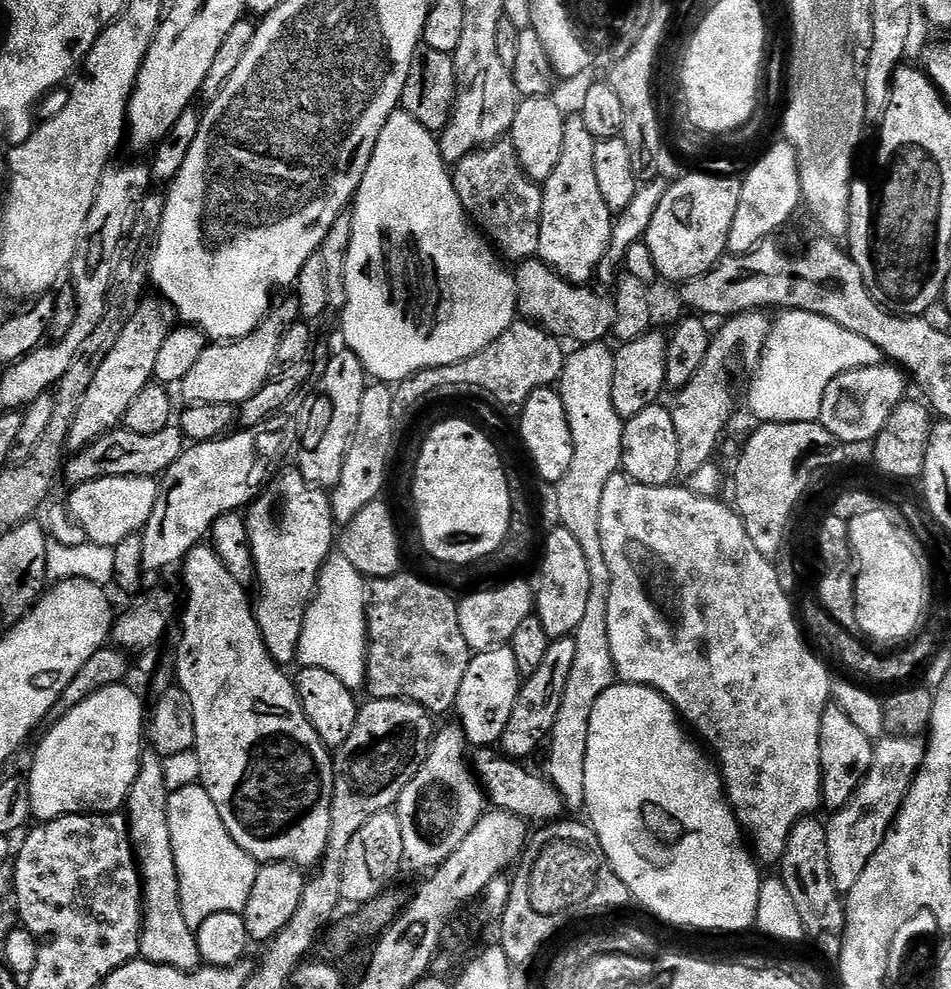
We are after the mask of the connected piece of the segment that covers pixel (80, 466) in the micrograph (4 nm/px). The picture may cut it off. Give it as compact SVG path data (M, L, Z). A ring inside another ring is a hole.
M170 426L166 430L162 430L158 434L134 434L126 427L118 427L113 432L102 434L102 438L98 438L90 446L86 446L82 451L67 457L66 463L62 468L63 479L69 480L69 485L89 484L103 476L151 476L159 477L169 466L175 462L177 458L184 452L186 441L184 435L180 433L179 427Z

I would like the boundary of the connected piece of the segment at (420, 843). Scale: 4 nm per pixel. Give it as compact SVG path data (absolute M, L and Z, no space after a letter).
M451 722L444 729L437 731L432 737L432 747L428 749L428 757L424 759L424 764L418 770L418 774L414 774L414 778L402 790L402 794L396 799L395 814L398 817L398 826L402 826L402 850L404 851L404 864L412 872L424 872L420 874L428 874L440 867L442 862L446 862L446 858L450 858L450 854L454 854L454 850L458 850L458 846L462 846L466 834L470 834L470 830L474 830L474 826L480 821L480 817L486 811L486 797L482 791L481 785L478 783L477 777L474 775L473 769L464 759L468 756L470 745L464 738L464 731L460 729L459 723Z

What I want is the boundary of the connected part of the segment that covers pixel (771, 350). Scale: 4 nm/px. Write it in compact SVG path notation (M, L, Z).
M791 310L781 311L777 316L780 317L775 317L768 341L760 351L760 359L755 361L756 373L748 384L748 408L757 416L757 421L765 424L819 421L823 392L832 379L846 371L872 367L883 359L874 342L866 342L866 338L858 338L858 334L850 334L850 330L842 330L842 326L830 322L830 318Z

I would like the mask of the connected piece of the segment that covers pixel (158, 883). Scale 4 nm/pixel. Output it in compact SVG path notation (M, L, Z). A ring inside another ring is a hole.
M155 754L145 755L140 761L140 773L126 805L128 828L132 832L132 851L136 853L136 866L140 869L140 895L144 905L139 959L174 966L174 970L195 972L202 961L195 931L186 926L186 917L182 914L178 866L174 866L174 846L170 842L168 794L163 759Z

